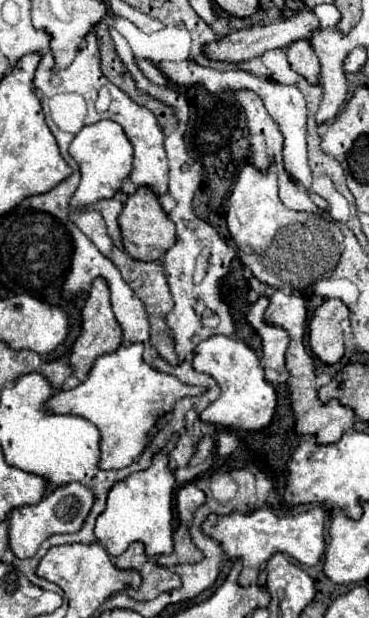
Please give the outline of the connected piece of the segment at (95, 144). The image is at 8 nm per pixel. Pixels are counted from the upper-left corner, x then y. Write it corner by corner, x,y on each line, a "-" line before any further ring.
98,121
94,125
86,125
70,143
70,155
80,167
80,185
70,201
72,209
84,209
100,199
112,199
132,171
132,145
116,121

